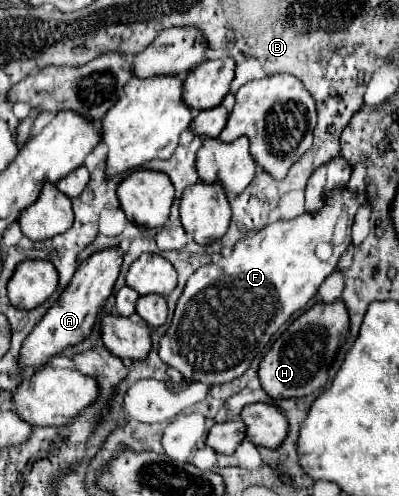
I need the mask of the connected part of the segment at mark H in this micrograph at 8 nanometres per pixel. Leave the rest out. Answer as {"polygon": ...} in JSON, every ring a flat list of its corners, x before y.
{"polygon":[[339,300,331,304,315,304,303,312,291,326,275,340,271,350,259,364,261,388,269,398,301,398,317,392,327,382,327,370,349,330,349,314]]}

